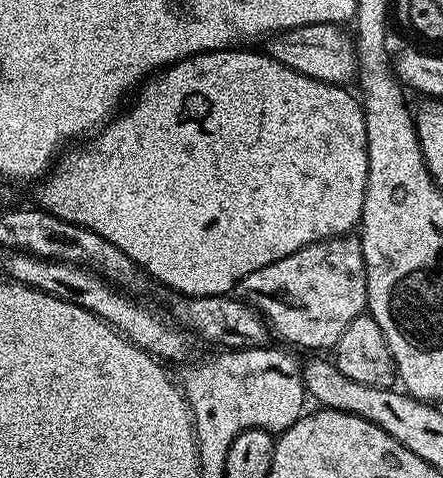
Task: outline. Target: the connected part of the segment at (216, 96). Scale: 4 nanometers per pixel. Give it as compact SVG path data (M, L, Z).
M240 49L203 51L200 55L191 55L188 59L180 59L163 68L158 77L149 78L139 88L140 96L129 111L121 110L115 118L95 132L94 137L65 150L55 160L56 175L49 174L39 184L38 203L43 210L62 221L90 229L98 233L98 237L106 237L110 245L118 245L126 257L134 260L141 272L149 271L158 282L165 283L170 290L176 291L172 293L181 296L227 295L236 288L238 281L242 281L242 277L250 277L254 269L282 261L282 257L290 257L290 253L311 243L349 234L360 222L362 201L366 197L368 150L361 100L355 94L352 96L347 86L320 84L314 77L306 77L282 65L277 59L271 59L266 53L260 52L259 55L256 51L236 50Z

